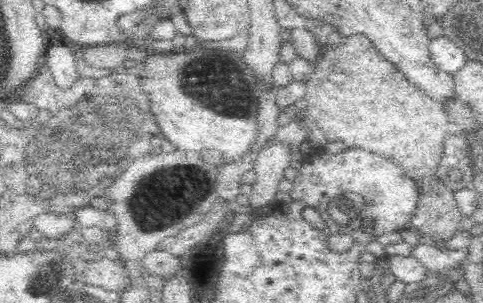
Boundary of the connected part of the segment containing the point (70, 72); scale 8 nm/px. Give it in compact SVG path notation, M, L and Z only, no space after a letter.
M66 45L50 46L47 50L46 66L60 90L69 90L79 79L79 64Z

